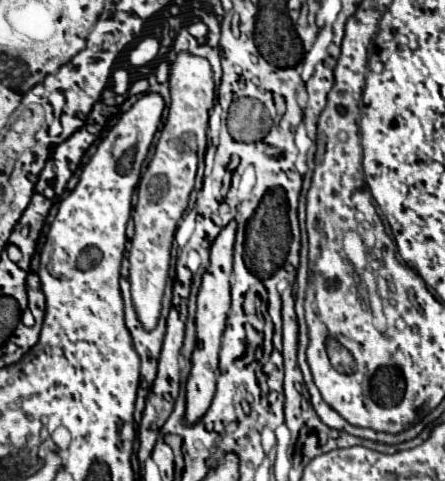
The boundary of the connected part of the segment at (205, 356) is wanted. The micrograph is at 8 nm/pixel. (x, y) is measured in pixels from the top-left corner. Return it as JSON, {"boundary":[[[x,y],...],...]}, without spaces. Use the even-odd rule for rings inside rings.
{"boundary":[[[230,220],[222,232],[216,236],[210,248],[210,266],[202,276],[202,286],[198,292],[198,312],[196,312],[196,334],[198,344],[192,354],[192,372],[186,386],[186,420],[194,424],[204,416],[210,408],[214,392],[216,392],[216,370],[218,370],[218,352],[220,352],[220,338],[226,326],[226,314],[230,310],[230,274],[233,271],[234,234],[236,234],[236,220]]]}

